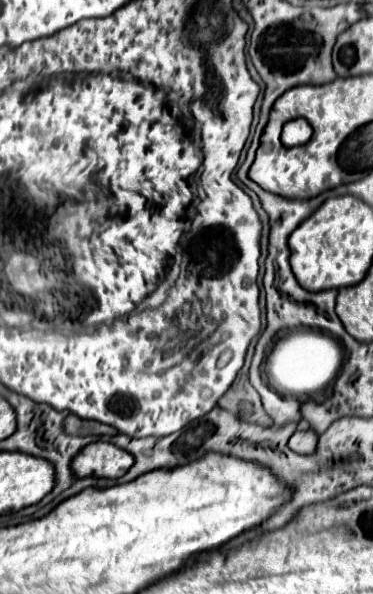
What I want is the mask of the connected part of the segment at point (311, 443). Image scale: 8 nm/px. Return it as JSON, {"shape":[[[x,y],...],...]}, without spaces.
{"shape":[[[308,429],[308,431],[296,431],[292,437],[290,437],[290,443],[288,447],[300,455],[310,455],[314,449],[316,449],[316,443],[318,443],[318,435],[316,431]]]}

